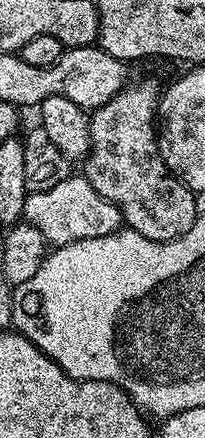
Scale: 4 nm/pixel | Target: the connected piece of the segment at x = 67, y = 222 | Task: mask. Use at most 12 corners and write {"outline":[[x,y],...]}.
{"outline":[[81,174],[26,196],[47,244],[112,235],[122,214]]}

